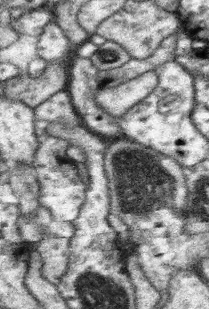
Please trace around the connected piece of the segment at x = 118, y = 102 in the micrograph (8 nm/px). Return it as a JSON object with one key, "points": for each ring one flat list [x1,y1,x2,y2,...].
{"points":[[150,71,150,73,144,73,142,77,122,83,118,87,102,89,102,91,98,87,96,105,102,107,108,115,124,115,136,103,146,99,154,91,156,85,158,85,158,75,154,71]]}

